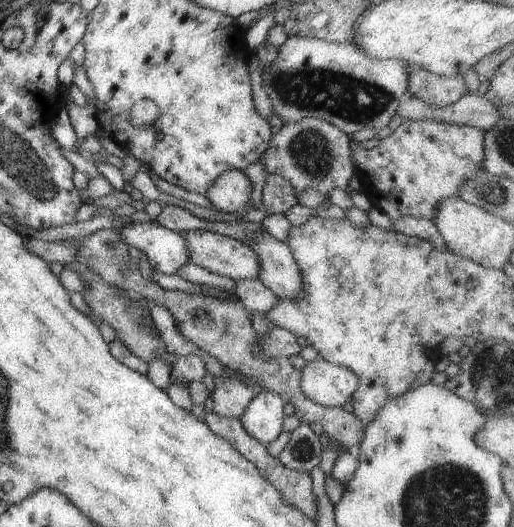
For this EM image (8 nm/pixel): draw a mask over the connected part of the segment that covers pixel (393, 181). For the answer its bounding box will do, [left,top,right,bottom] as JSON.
[351,120,484,223]

